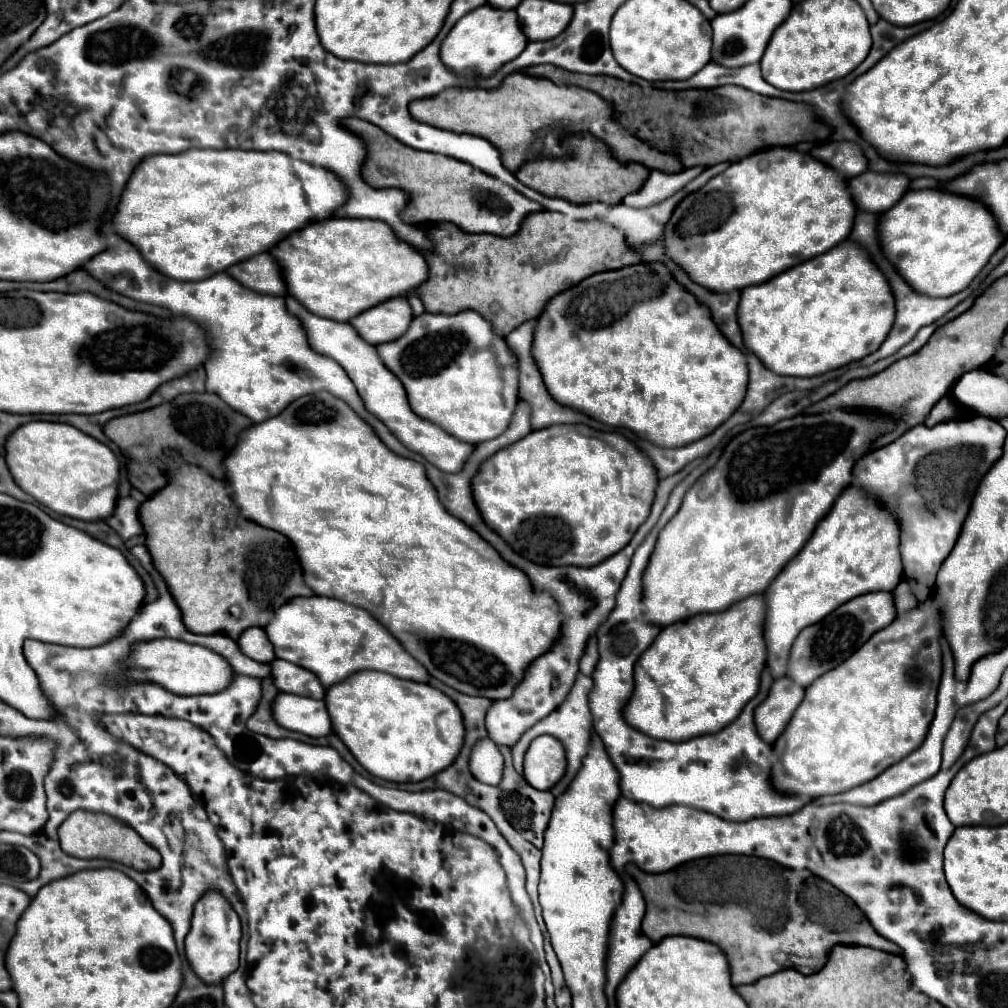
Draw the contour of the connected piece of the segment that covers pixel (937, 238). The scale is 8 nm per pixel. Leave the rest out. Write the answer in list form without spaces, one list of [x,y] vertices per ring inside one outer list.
[[[939,189],[907,191],[905,197],[877,221],[877,241],[891,265],[929,297],[951,297],[963,291],[1005,241],[993,215],[979,203]]]

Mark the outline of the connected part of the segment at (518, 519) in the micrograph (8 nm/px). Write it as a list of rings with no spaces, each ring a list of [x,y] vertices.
[[[553,425],[553,427],[541,429],[541,431],[531,431],[521,441],[497,451],[493,457],[485,459],[481,463],[477,475],[471,481],[473,501],[475,501],[483,521],[489,525],[489,529],[497,531],[499,537],[507,545],[511,545],[519,555],[523,555],[525,559],[529,559],[529,561],[533,561],[537,565],[553,565],[553,567],[561,567],[561,565],[593,567],[597,563],[605,561],[607,557],[611,557],[613,553],[617,553],[619,549],[623,549],[631,541],[631,537],[637,531],[637,527],[647,519],[647,515],[651,511],[653,497],[655,497],[655,487],[657,487],[657,475],[655,475],[655,469],[653,469],[651,461],[631,441],[627,441],[619,433],[603,433],[603,431],[595,431],[591,427],[585,427],[585,425]]]

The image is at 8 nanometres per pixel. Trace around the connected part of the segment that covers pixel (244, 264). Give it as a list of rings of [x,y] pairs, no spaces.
[[[259,253],[247,261],[241,261],[227,269],[233,279],[237,279],[247,289],[253,289],[257,293],[267,295],[287,295],[287,289],[283,287],[281,271],[275,259],[269,253]]]

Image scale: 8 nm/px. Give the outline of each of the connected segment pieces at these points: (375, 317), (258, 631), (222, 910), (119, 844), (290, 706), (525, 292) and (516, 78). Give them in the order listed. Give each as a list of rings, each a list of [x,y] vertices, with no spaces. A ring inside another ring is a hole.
[[[393,297],[355,315],[349,321],[349,325],[355,327],[357,335],[363,341],[371,345],[379,345],[401,337],[409,327],[411,319],[413,315],[411,315],[409,301],[405,297]]]
[[[251,627],[241,633],[237,639],[237,645],[243,655],[259,661],[259,663],[269,663],[275,659],[273,655],[273,645],[267,641],[265,631],[261,627]]]
[[[215,891],[201,897],[201,901],[195,905],[191,931],[185,937],[185,957],[193,973],[197,973],[201,981],[209,981],[209,985],[215,985],[217,981],[223,981],[223,977],[229,977],[229,973],[237,971],[239,967],[239,939],[241,923],[231,905]]]
[[[71,813],[59,827],[59,843],[67,855],[79,859],[109,859],[137,871],[153,871],[161,865],[161,855],[153,847],[149,847],[131,827],[103,813]]]
[[[279,693],[273,701],[273,719],[277,725],[309,737],[325,737],[331,733],[331,721],[323,701]]]
[[[551,211],[529,213],[529,217],[521,221],[521,229],[513,237],[497,237],[491,233],[465,233],[453,223],[433,225],[431,237],[435,239],[437,247],[433,251],[419,249],[429,265],[429,277],[425,279],[425,283],[413,289],[413,293],[423,301],[425,311],[459,313],[461,309],[473,309],[481,313],[493,325],[493,331],[501,333],[501,337],[507,337],[525,321],[535,319],[541,313],[543,305],[563,289],[577,285],[593,273],[623,269],[635,265],[641,259],[633,249],[625,245],[625,239],[617,229],[601,221],[577,221]]]
[[[511,73],[503,79],[503,83],[497,89],[479,89],[479,87],[449,87],[443,93],[429,97],[429,99],[417,99],[409,103],[409,113],[413,119],[433,125],[433,127],[441,127],[447,131],[455,131],[455,133],[473,133],[477,137],[485,137],[489,143],[493,143],[499,153],[501,153],[501,161],[505,165],[505,169],[509,169],[511,173],[515,173],[519,169],[521,163],[529,161],[529,159],[537,159],[537,157],[559,157],[561,155],[561,147],[557,145],[559,135],[565,131],[587,131],[593,133],[595,137],[603,139],[609,147],[611,153],[619,159],[619,161],[635,161],[645,165],[647,169],[659,169],[665,173],[677,173],[681,171],[681,163],[675,155],[669,153],[657,153],[653,151],[649,145],[637,141],[631,133],[623,131],[619,123],[613,121],[613,111],[609,107],[607,101],[603,101],[599,95],[579,89],[579,87],[559,87],[547,79],[537,79],[537,77],[527,77],[523,73]],[[457,123],[465,123],[465,129],[459,127]]]

